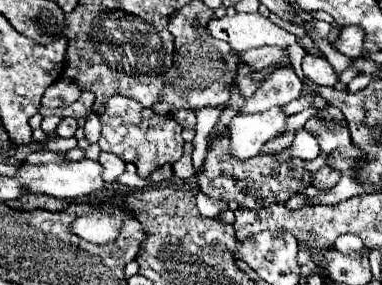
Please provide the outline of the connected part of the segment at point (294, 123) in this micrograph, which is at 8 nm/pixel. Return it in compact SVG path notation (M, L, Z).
M309 107L309 109L305 109L305 111L301 111L301 113L295 113L291 119L287 120L286 127L283 130L283 133L281 135L293 131L293 129L299 129L299 127L303 127L305 123L307 123L307 119L309 117L313 117L313 113L315 113L317 109L315 107Z

